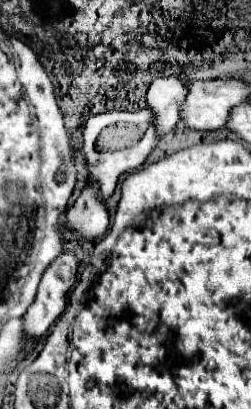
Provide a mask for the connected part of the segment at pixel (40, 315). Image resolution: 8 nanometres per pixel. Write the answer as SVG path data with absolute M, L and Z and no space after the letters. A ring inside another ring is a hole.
M62 253L44 271L36 299L24 315L24 331L32 343L38 343L64 311L66 293L76 283L76 271L78 263L72 253Z

